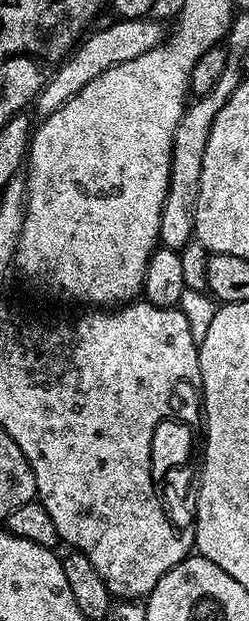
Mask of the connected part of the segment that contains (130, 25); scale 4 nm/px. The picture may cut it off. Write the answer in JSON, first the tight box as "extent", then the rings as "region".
{"extent":[34,18,165,117],"region":[[[145,18],[143,20],[121,20],[117,19],[116,24],[108,24],[105,28],[100,28],[96,33],[85,35],[73,47],[70,55],[49,75],[48,85],[42,89],[40,95],[34,101],[34,108],[40,111],[41,117],[49,116],[54,110],[58,110],[86,82],[94,82],[98,74],[110,70],[110,66],[118,66],[122,62],[130,62],[130,58],[138,58],[138,54],[146,54],[154,46],[158,46],[164,39],[165,29],[160,29],[155,24],[155,19]]]}

